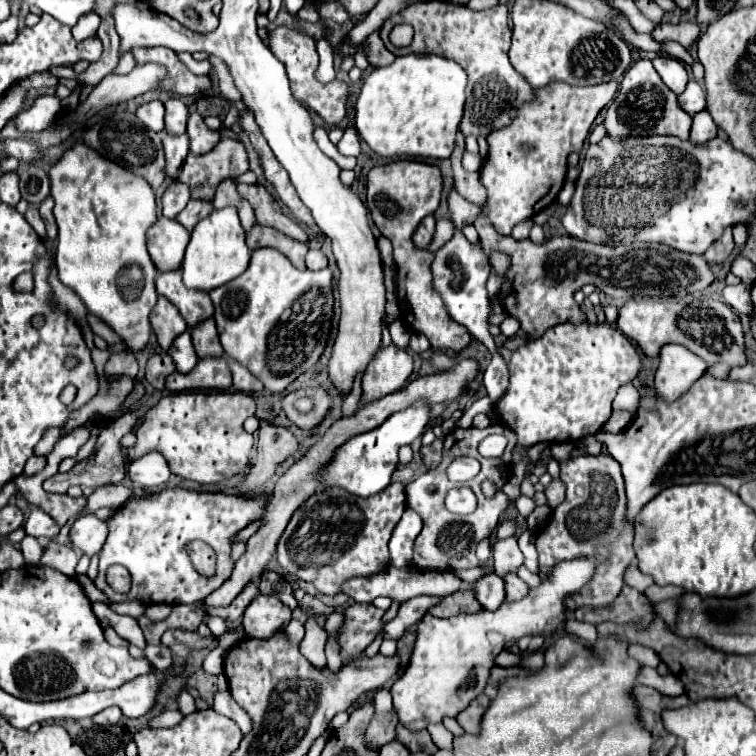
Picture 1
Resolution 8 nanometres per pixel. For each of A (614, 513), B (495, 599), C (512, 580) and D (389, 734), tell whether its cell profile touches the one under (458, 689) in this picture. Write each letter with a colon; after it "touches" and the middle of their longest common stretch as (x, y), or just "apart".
A: touches (591, 576)
B: touches (494, 609)
C: touches (519, 600)
D: touches (393, 707)

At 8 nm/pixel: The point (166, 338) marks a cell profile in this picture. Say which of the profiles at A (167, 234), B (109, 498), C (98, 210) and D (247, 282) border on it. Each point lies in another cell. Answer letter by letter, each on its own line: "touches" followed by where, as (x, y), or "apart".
A: apart
B: apart
C: touches (149, 316)
D: apart

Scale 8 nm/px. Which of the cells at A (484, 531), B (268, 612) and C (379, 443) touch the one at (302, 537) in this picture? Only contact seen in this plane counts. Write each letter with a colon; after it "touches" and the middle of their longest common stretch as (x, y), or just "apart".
A: touches (405, 495)
B: apart
C: touches (354, 493)

